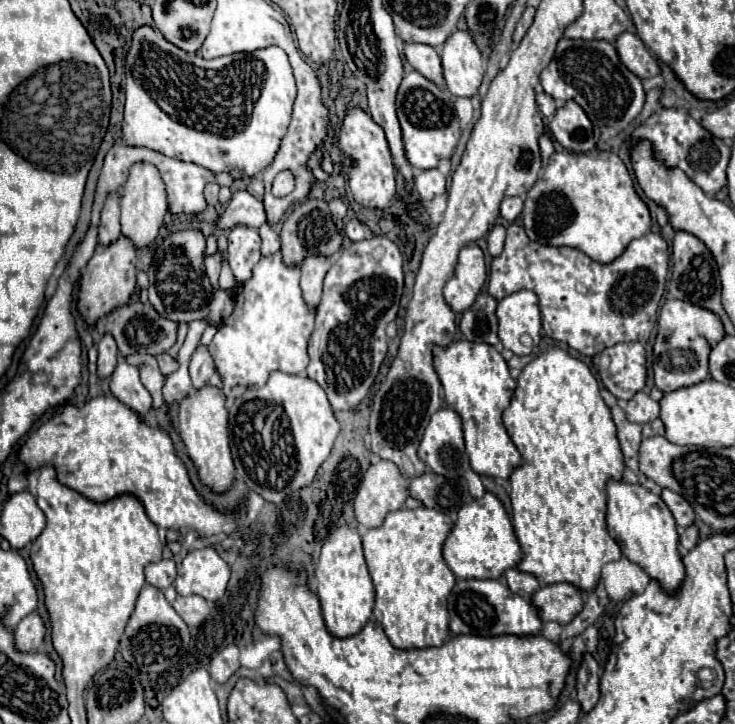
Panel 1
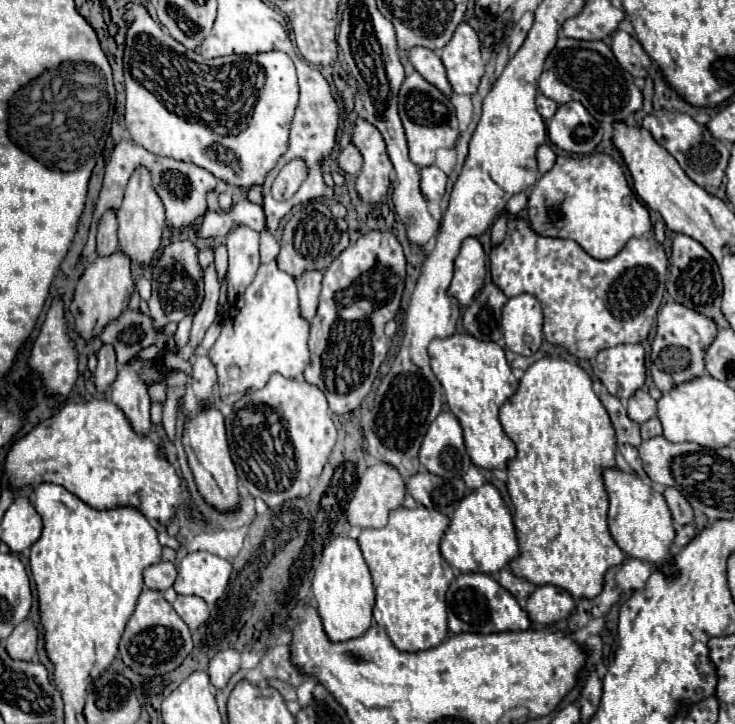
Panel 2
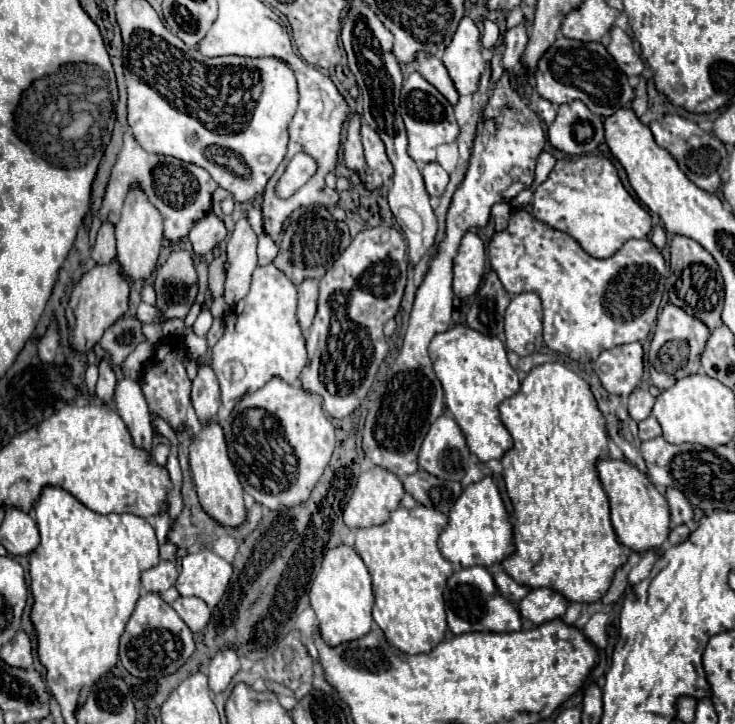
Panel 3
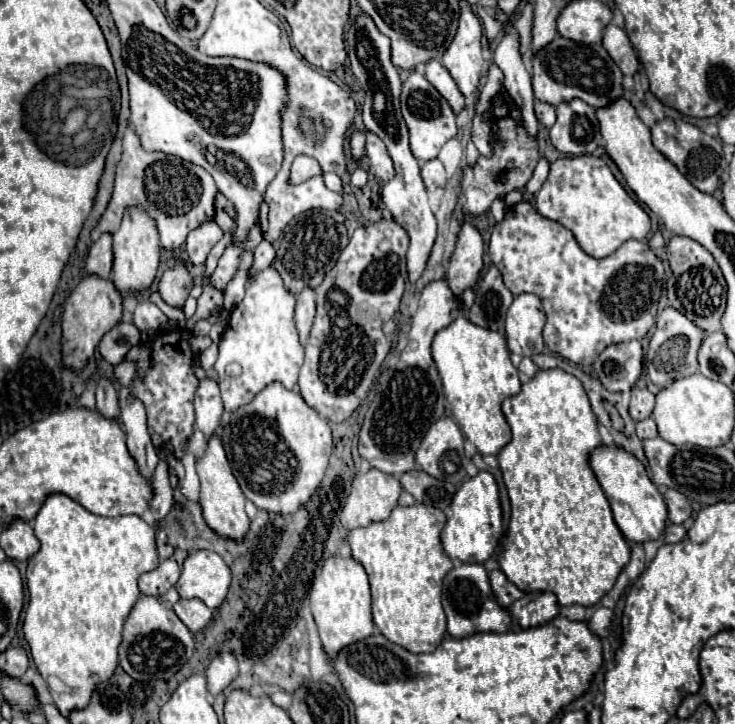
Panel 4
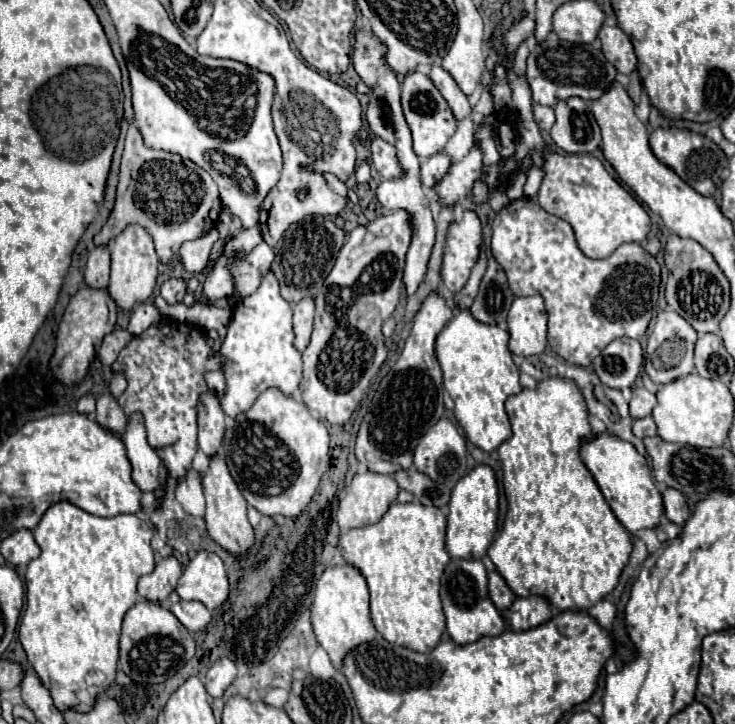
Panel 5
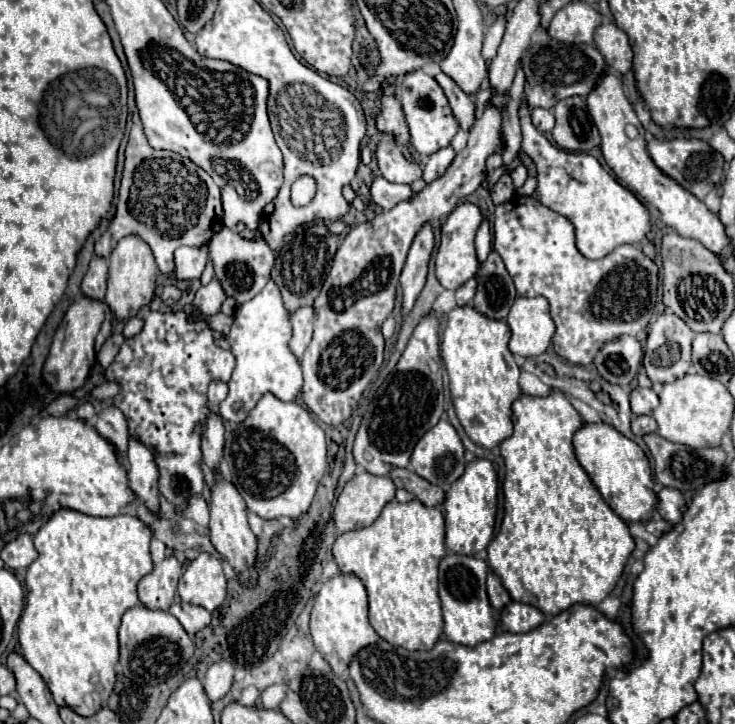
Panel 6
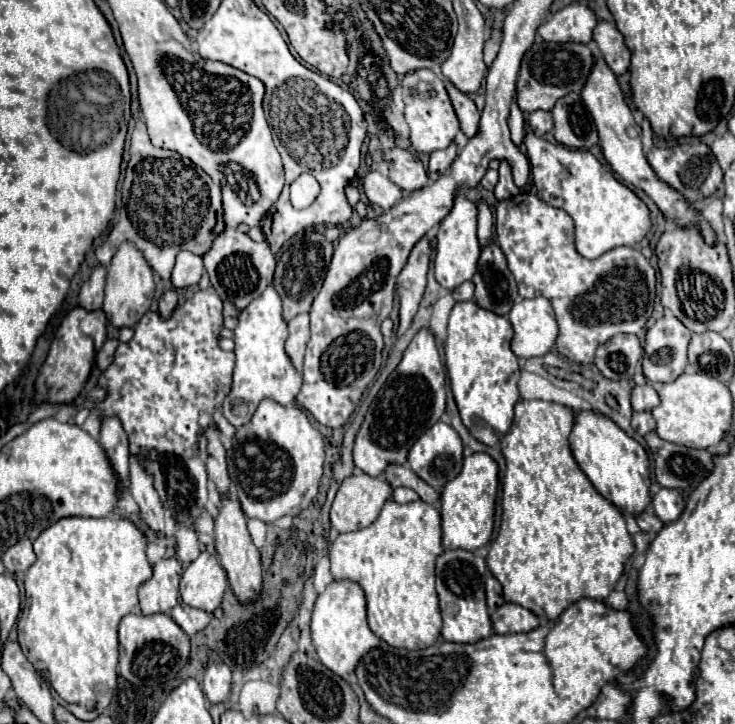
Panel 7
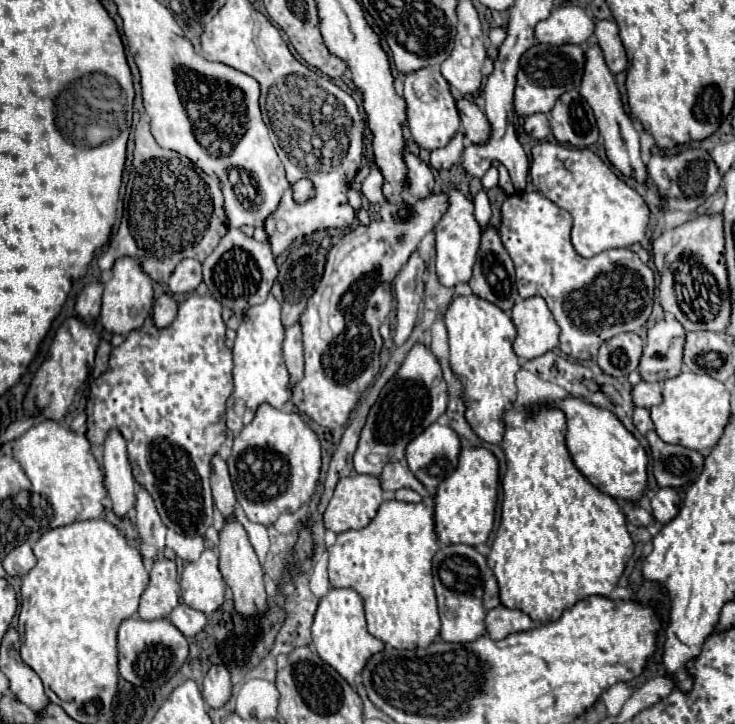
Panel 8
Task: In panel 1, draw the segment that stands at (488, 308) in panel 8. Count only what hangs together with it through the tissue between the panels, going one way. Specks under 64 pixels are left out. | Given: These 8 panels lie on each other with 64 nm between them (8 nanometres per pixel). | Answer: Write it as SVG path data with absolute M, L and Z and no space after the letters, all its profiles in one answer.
M452 342L446 348L434 346L434 368L444 386L446 404L462 416L466 452L470 466L480 476L490 478L510 478L510 474L522 464L522 456L514 442L510 440L504 422L502 410L510 404L514 394L516 380L510 376L506 360L490 344L478 342Z

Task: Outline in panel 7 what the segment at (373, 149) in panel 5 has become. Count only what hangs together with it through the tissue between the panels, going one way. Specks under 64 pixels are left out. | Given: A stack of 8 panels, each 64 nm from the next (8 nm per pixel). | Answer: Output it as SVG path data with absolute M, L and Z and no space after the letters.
M394 146L384 150L384 162L388 164L388 178L406 192L418 190L428 182L428 172L422 162L402 148Z

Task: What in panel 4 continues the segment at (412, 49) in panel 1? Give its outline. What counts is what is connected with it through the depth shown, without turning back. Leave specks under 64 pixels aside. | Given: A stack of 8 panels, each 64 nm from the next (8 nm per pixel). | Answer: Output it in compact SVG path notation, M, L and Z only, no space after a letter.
M430 60L424 66L426 66L426 70L424 70L426 80L448 100L448 104L452 106L452 110L458 114L462 110L462 106L464 106L464 96L458 90L456 82L452 80L450 72L438 60Z

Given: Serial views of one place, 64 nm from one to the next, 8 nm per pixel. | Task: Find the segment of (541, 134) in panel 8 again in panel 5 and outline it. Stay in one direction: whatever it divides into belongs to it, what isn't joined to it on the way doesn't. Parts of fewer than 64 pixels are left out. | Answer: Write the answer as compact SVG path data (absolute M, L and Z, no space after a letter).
M534 106L534 120L540 126L540 130L550 130L554 124L554 110L550 106Z

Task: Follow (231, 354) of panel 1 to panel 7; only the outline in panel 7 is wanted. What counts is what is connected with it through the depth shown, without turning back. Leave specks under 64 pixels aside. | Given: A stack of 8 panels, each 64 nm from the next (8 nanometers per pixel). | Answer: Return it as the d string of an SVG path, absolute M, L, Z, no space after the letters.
M270 284L262 296L258 296L254 302L250 302L250 306L240 310L238 326L232 330L232 340L236 344L234 346L236 366L234 366L232 390L222 402L222 414L236 428L250 422L254 410L264 398L272 398L284 406L296 400L298 390L302 386L302 374L294 368L290 356L284 350L286 338L288 338L288 326L282 318L282 300L278 298L278 292Z

